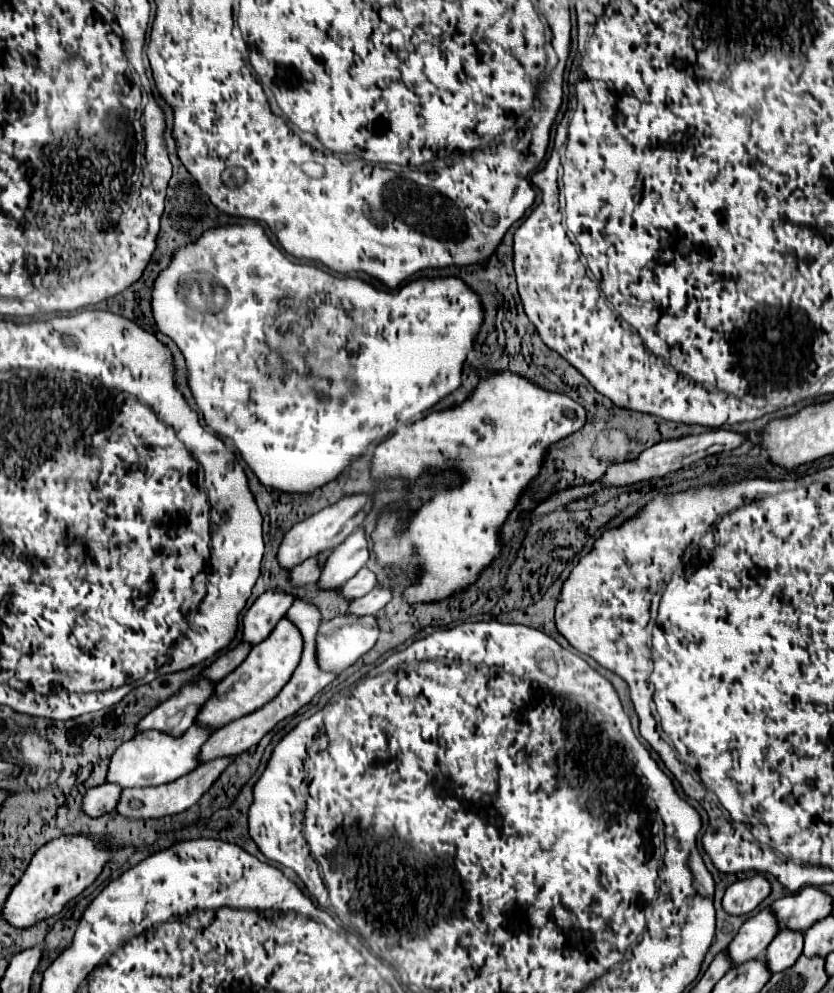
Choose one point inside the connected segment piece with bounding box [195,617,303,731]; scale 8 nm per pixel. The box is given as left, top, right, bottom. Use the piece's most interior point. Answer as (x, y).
(266, 669)

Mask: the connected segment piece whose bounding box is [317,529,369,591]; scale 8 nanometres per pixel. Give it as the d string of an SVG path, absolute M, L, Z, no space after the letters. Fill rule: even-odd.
M361 529L345 539L337 549L333 549L321 569L317 579L317 587L323 591L337 591L343 583L347 583L361 567L365 567L369 559L367 541Z

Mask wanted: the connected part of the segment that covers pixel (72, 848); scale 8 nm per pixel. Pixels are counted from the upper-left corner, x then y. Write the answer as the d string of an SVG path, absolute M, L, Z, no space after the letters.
M63 835L49 841L33 855L23 877L11 887L1 909L3 919L15 929L27 929L57 915L65 903L75 899L97 879L109 857L111 853L105 851L105 847L93 847L93 843L89 843L89 839L81 839L81 835Z

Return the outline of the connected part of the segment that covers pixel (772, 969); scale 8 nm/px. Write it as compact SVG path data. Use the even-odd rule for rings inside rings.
M797 931L777 933L765 953L765 963L769 973L779 973L793 967L801 955L801 947L803 947L803 933Z

